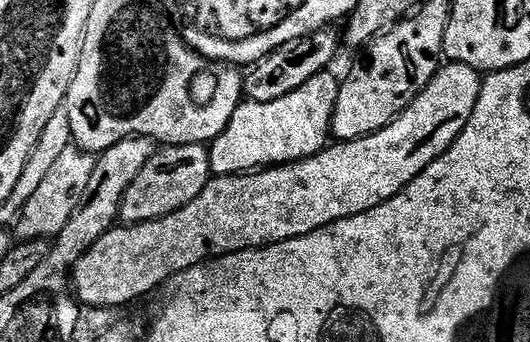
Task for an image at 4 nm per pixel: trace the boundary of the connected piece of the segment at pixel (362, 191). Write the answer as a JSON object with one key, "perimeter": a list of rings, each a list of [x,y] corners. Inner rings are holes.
{"perimeter":[[[449,62],[441,66],[426,89],[422,89],[420,96],[393,123],[378,133],[361,139],[333,142],[314,157],[299,159],[296,163],[281,163],[278,167],[265,167],[246,175],[212,177],[200,195],[176,212],[145,223],[113,226],[112,230],[98,237],[94,245],[90,245],[90,249],[72,268],[70,287],[75,298],[85,308],[124,307],[207,260],[218,259],[221,255],[236,255],[240,251],[263,249],[275,243],[284,243],[287,239],[297,239],[334,221],[366,213],[390,201],[390,197],[413,183],[439,155],[454,145],[474,113],[481,80],[481,72],[474,68]]]}

